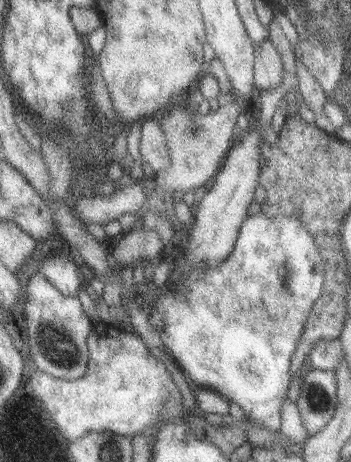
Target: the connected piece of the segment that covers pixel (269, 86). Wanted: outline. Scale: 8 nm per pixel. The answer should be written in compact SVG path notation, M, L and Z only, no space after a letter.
M268 38L254 48L253 86L257 89L268 91L276 88L283 77L282 68L280 57Z

